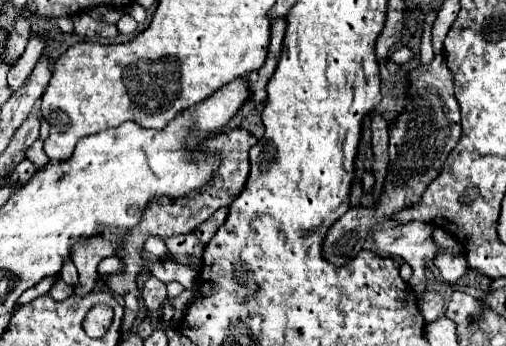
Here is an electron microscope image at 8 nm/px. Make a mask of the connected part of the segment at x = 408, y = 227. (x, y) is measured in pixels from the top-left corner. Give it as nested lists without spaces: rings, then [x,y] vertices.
[[[411,221],[405,225],[397,225],[397,235],[393,237],[393,227],[385,227],[373,233],[375,245],[385,255],[401,257],[405,263],[413,267],[413,275],[409,285],[417,291],[425,291],[425,271],[435,261],[435,257],[443,251],[433,241],[433,223]]]

